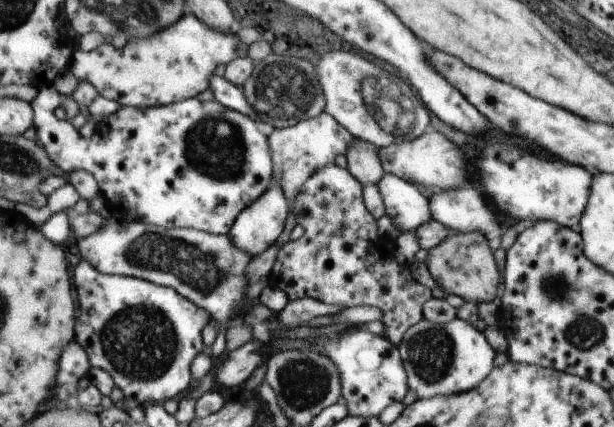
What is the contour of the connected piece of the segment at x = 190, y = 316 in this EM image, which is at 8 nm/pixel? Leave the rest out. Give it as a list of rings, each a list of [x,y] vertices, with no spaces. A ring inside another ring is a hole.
[[[83,259],[80,260],[74,272],[74,277],[76,278],[77,290],[80,290],[81,297],[81,316],[80,321],[77,322],[77,340],[88,352],[89,358],[92,359],[93,366],[106,370],[111,375],[111,378],[113,378],[115,386],[122,390],[124,397],[127,399],[134,399],[139,402],[139,404],[142,404],[142,406],[163,404],[166,400],[178,400],[182,397],[183,392],[185,392],[185,390],[189,388],[189,384],[191,384],[189,366],[193,364],[193,360],[195,360],[197,354],[203,350],[201,330],[203,330],[203,326],[207,324],[207,320],[209,320],[211,314],[209,314],[204,307],[197,306],[191,299],[185,298],[179,291],[173,290],[173,287],[159,286],[148,280],[127,275],[101,274],[101,271],[97,270],[92,263],[85,262]]]

